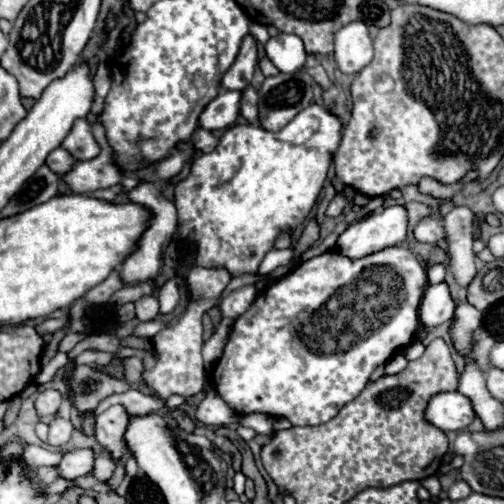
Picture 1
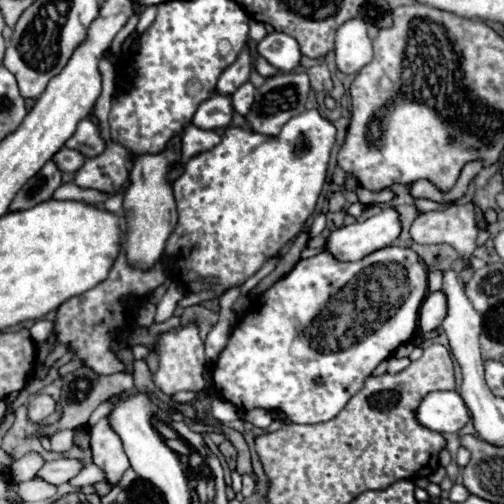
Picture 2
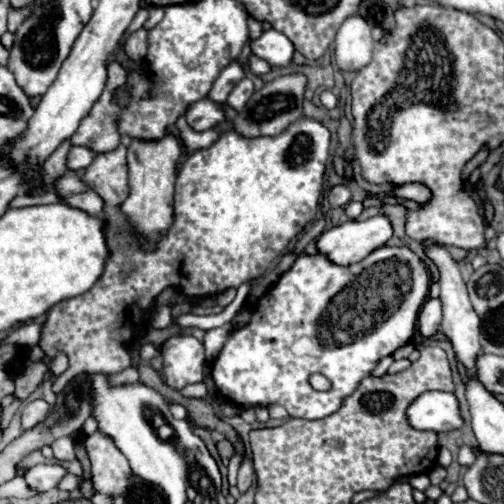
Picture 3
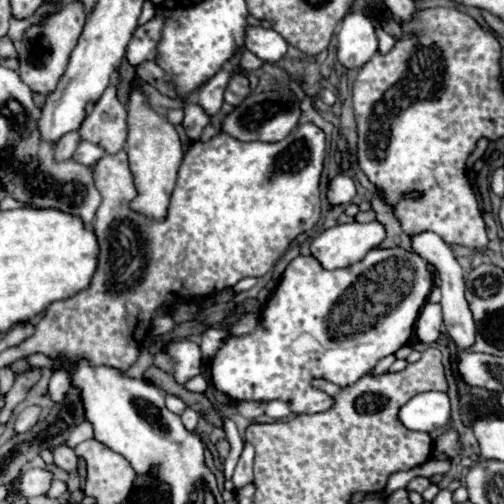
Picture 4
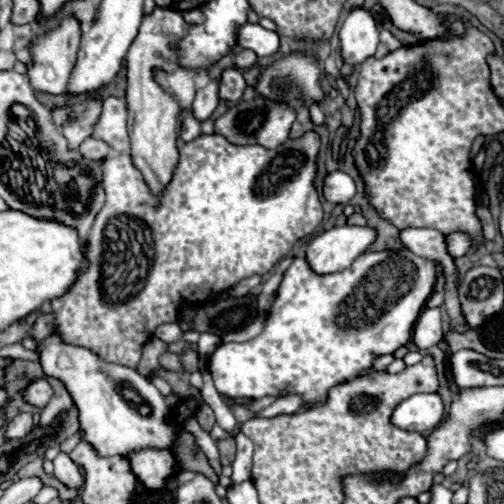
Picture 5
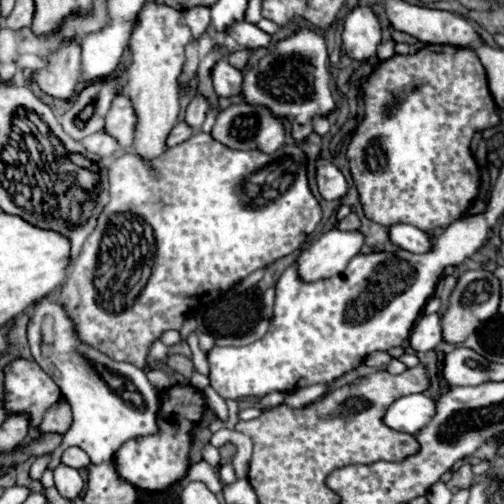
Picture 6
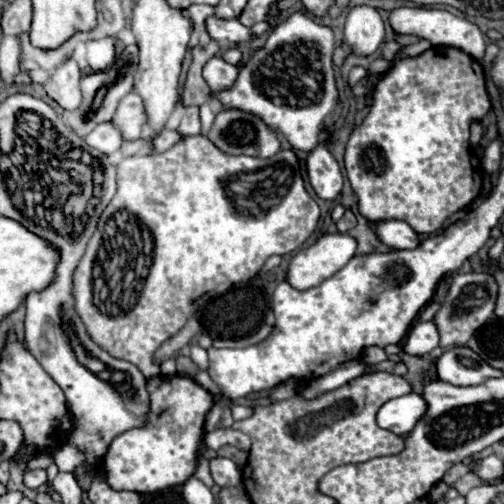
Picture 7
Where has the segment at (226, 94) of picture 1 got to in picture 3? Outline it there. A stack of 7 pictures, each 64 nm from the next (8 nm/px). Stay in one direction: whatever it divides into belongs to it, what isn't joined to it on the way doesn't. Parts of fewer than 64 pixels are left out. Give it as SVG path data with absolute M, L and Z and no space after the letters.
M208 98L198 100L186 108L186 120L192 130L202 132L214 128L218 122L224 120L224 112L220 104L212 104Z

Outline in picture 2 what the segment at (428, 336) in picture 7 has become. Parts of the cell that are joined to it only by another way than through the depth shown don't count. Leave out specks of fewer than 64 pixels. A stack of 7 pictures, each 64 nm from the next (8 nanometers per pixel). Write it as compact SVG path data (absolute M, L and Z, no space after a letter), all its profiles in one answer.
M430 292L420 306L420 330L434 332L440 328L446 316L446 298L442 292Z

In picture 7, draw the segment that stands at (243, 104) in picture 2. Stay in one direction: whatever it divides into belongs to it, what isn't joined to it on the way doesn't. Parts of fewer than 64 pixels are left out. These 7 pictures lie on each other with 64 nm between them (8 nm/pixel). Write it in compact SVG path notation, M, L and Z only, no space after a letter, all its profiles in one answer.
M214 56L204 64L202 76L204 76L206 84L210 86L210 90L224 90L234 84L234 80L238 76L238 68L232 64L226 64L222 58Z

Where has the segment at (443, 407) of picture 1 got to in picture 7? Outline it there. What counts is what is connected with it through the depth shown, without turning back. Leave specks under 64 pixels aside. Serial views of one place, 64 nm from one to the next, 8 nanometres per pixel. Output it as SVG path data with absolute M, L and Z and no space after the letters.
M404 394L384 402L376 414L376 422L380 428L404 436L414 428L416 420L420 420L422 414L424 398L420 394Z

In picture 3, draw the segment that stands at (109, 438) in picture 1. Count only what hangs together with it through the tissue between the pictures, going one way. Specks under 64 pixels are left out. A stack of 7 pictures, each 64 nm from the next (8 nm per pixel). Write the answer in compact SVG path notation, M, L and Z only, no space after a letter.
M100 432L88 436L84 440L84 446L92 464L94 492L112 498L126 494L130 480L134 476L126 456L112 444L112 440L108 440L108 436Z

